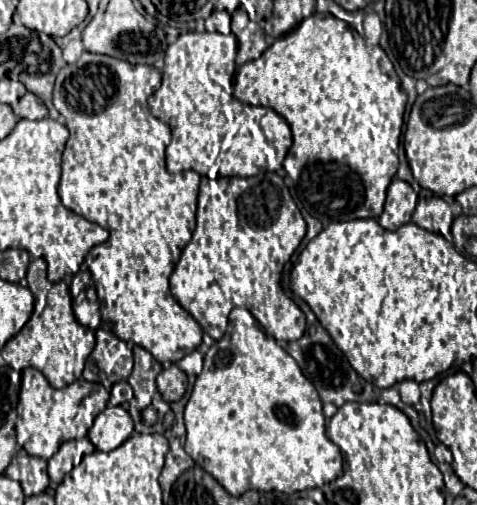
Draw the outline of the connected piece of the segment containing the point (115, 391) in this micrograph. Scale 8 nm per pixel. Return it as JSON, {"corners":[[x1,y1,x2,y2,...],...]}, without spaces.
{"corners":[[120,381,113,385,110,391,109,403,118,406,133,398,133,390,127,381]]}

